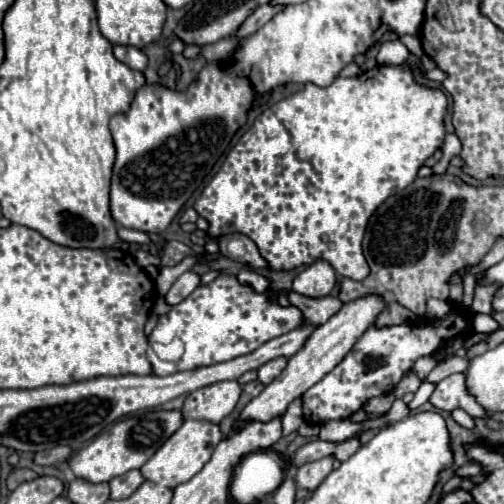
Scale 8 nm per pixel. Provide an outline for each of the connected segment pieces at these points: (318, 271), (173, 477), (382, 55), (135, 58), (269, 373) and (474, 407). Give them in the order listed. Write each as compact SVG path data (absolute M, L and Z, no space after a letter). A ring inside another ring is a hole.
M316 259L312 265L308 265L302 273L296 275L292 291L306 297L324 297L334 289L334 285L336 285L334 267L324 259Z
M188 419L182 423L182 427L142 465L142 475L144 479L162 485L162 487L176 487L188 479L192 479L212 457L214 447L218 441L224 437L220 427L210 421L198 421L198 419Z
M388 41L380 47L378 63L380 65L402 65L408 59L410 51L402 41Z
M114 45L114 57L138 71L142 71L148 63L148 57L138 47L132 47L132 45Z
M276 357L276 359L268 361L268 363L264 363L264 365L258 369L258 379L260 379L264 385L272 383L272 381L284 371L286 363L288 363L286 357Z
M454 373L452 377L446 377L444 381L440 381L430 397L430 403L438 411L454 411L456 407L460 407L470 417L484 417L484 407L468 391L464 373Z

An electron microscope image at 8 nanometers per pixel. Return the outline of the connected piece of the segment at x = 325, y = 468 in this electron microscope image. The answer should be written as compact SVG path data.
M324 457L320 461L306 463L306 465L298 467L296 475L294 475L296 477L296 485L302 487L302 489L314 491L324 481L324 477L332 471L332 463L334 463L332 457Z

